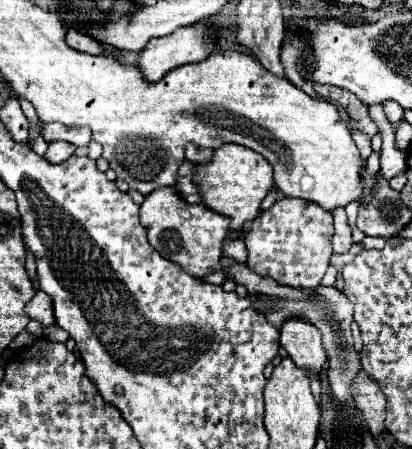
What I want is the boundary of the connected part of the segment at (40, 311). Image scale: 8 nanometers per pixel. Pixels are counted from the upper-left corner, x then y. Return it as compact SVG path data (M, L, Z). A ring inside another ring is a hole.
M38 290L38 292L34 294L34 298L26 304L26 314L28 314L32 320L40 322L42 328L52 326L52 324L54 324L54 312L52 312L52 300L50 300L50 296L48 296L46 292Z

